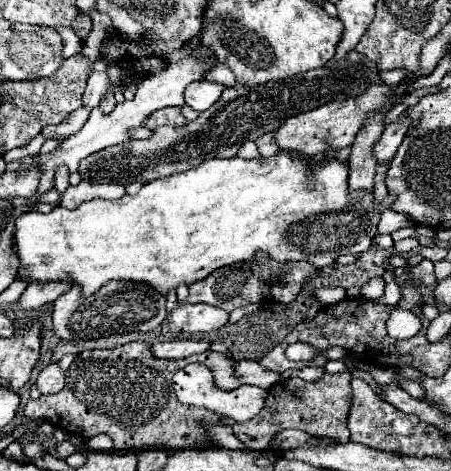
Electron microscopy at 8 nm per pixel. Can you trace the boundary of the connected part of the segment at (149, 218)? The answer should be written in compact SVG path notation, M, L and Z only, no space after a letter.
M278 150L274 156L262 158L262 160L247 160L238 156L234 156L234 158L212 158L212 160L206 160L198 168L192 168L188 172L148 182L134 196L124 194L120 200L90 200L90 202L82 202L82 206L78 206L76 210L56 206L50 214L40 214L40 212L22 214L16 220L16 252L18 252L18 258L20 258L18 276L26 276L32 282L46 282L46 280L52 282L52 280L74 278L74 282L82 286L82 296L84 298L94 294L102 284L106 284L110 280L146 282L146 284L154 286L162 296L166 296L168 288L176 288L178 284L194 284L196 280L206 278L208 274L212 274L214 270L218 270L222 266L230 266L230 264L236 264L236 262L256 262L258 252L264 252L268 258L278 260L278 262L304 260L304 262L310 262L318 268L330 266L342 254L366 252L370 248L374 236L378 234L378 222L380 222L380 212L374 204L374 194L372 192L370 194L350 194L348 162L340 162L336 158L330 158L330 162L314 160L314 164L312 164L304 156L296 156L294 152L286 152L286 150Z

